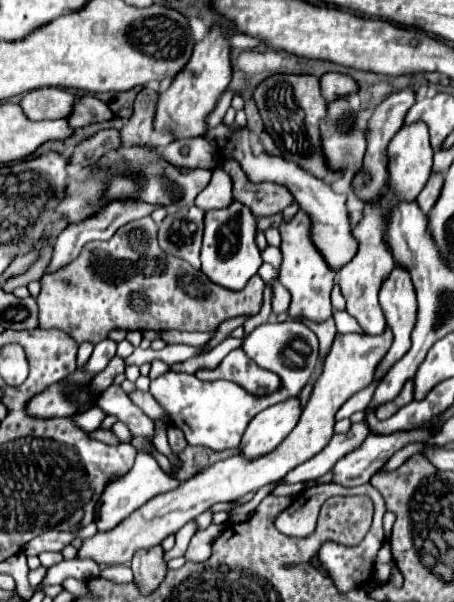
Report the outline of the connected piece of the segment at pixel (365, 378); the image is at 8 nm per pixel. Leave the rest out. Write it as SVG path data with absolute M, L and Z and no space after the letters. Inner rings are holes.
M386 327L382 335L366 335L366 333L348 333L348 335L336 335L332 349L324 361L322 375L318 377L314 391L310 395L310 401L306 409L300 415L298 425L290 431L290 435L268 455L256 459L256 461L244 461L240 457L230 457L224 461L218 461L200 473L196 473L192 479L182 483L178 489L160 493L152 497L148 503L144 503L140 509L136 509L130 517L126 517L120 525L116 525L110 531L98 531L94 537L88 537L82 541L76 559L92 559L98 565L120 565L128 563L132 555L138 549L148 549L152 545L158 545L168 537L168 533L176 533L182 525L192 521L196 515L206 511L210 505L218 501L234 501L246 493L258 491L264 485L270 485L278 479L282 479L290 469L304 463L306 459L320 453L328 441L334 435L334 415L336 411L360 389L368 387L374 379L376 367L384 359L392 345L392 331Z

